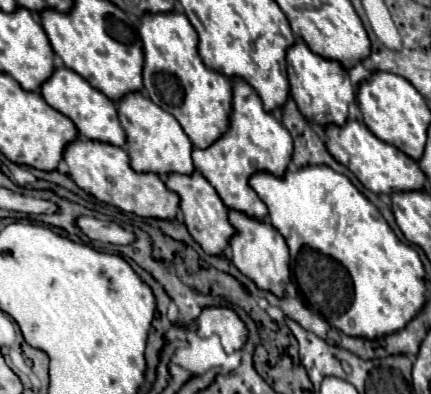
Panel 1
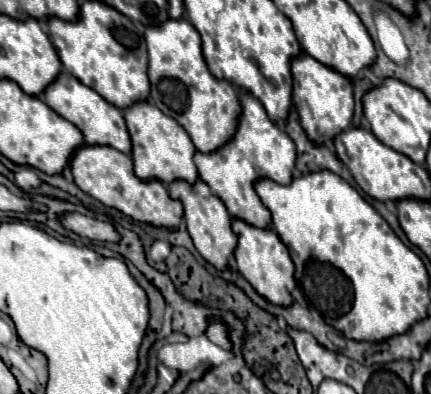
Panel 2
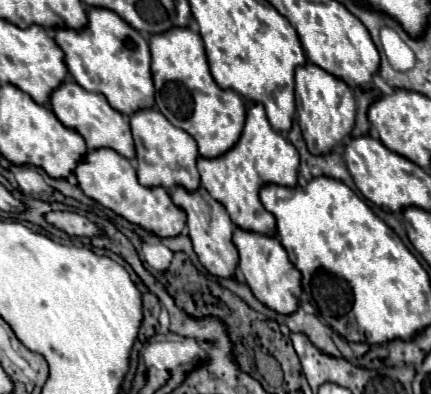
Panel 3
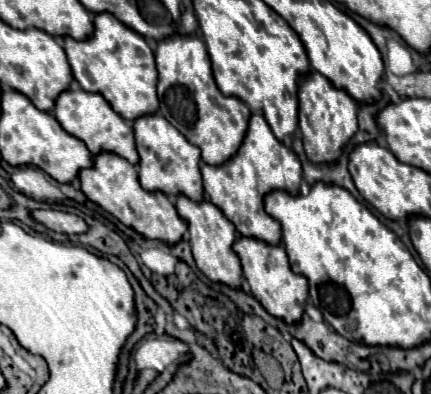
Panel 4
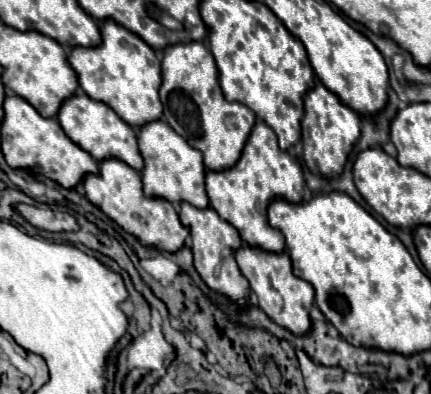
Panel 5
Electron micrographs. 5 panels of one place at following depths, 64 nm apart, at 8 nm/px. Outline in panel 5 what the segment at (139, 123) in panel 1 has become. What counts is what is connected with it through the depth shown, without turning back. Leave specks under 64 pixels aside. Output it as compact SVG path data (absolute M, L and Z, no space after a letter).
M162 120L144 124L138 130L138 146L144 158L144 170L142 170L142 184L144 194L148 198L160 196L168 202L180 204L190 202L196 208L208 208L208 196L204 188L204 158L200 150L194 150L186 144L182 136L178 136L168 124Z

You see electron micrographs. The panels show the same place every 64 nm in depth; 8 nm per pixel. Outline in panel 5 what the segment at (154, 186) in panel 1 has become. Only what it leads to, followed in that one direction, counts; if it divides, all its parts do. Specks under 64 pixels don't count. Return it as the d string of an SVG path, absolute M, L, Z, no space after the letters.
M104 160L100 164L100 174L88 174L84 180L86 198L98 206L108 218L112 218L124 232L132 234L142 246L154 246L162 252L178 252L186 238L188 228L182 226L174 206L162 198L146 198L142 192L140 172L124 164L122 160Z

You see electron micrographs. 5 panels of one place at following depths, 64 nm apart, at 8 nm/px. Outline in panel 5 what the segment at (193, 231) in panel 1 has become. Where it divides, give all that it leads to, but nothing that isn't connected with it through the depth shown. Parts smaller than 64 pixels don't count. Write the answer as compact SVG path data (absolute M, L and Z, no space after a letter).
M188 202L180 204L180 220L190 230L194 266L196 266L196 272L200 274L200 278L214 292L226 296L230 302L238 304L240 308L246 308L248 298L250 298L250 286L248 286L248 280L240 274L238 264L234 260L234 252L242 246L242 238L238 234L238 230L232 224L224 222L212 208L200 210Z

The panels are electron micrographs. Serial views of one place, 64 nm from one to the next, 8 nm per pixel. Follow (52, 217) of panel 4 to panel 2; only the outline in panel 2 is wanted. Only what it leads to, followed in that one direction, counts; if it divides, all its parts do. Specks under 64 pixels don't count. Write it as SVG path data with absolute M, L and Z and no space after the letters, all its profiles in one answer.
M76 212L60 216L60 222L66 230L76 232L78 236L84 236L90 240L104 240L104 242L118 242L120 240L118 232L110 224L82 216L82 214L76 214Z

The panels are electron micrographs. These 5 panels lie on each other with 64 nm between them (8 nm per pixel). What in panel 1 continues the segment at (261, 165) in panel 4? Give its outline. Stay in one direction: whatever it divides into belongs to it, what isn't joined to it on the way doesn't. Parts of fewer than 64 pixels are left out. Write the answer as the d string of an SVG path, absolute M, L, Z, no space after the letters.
M234 78L232 82L234 82L234 110L230 116L228 132L206 150L194 148L192 160L196 170L214 186L226 208L238 210L254 220L264 222L268 208L250 188L248 180L256 172L272 172L272 176L284 176L294 150L292 136L270 112L262 108L262 100L252 90L252 86L248 86L238 78Z

